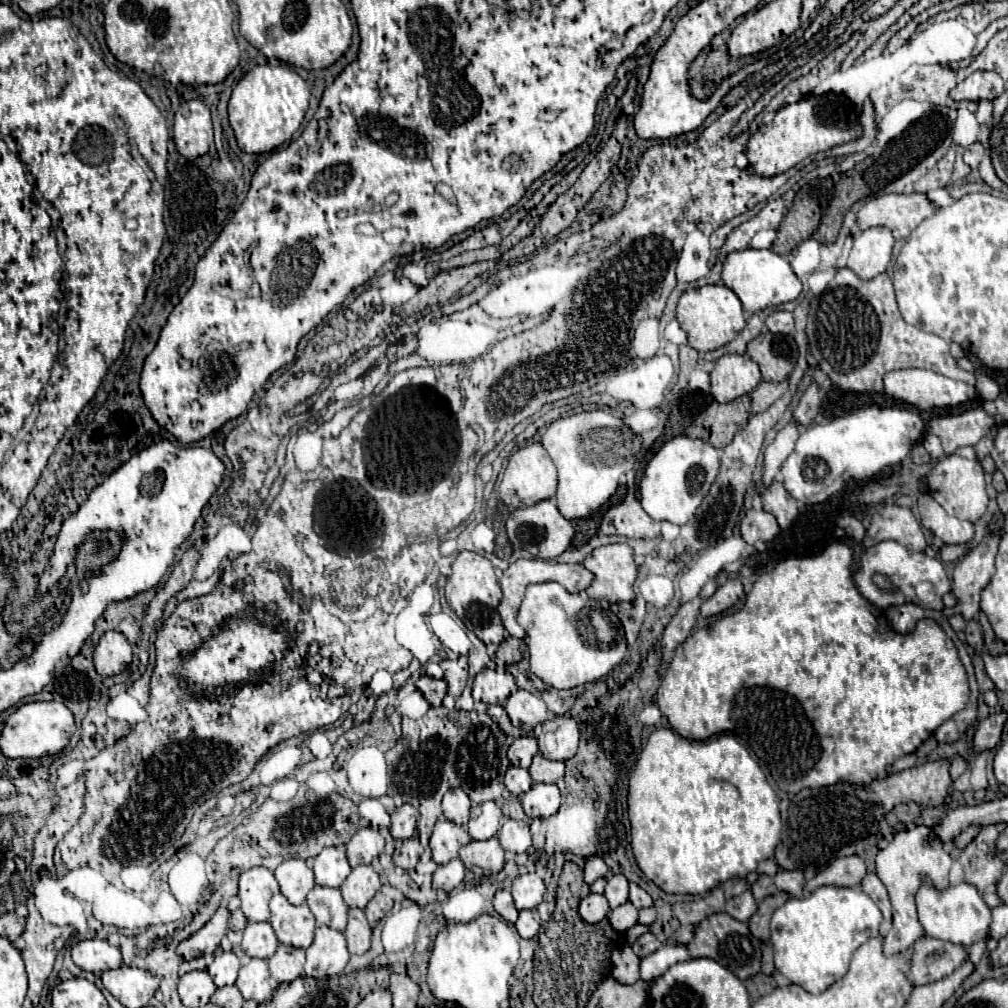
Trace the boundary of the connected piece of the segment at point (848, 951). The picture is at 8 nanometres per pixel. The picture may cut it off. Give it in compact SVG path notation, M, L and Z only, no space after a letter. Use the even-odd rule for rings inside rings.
M819 887L807 899L791 897L774 911L770 921L769 941L775 949L775 967L805 991L813 995L823 993L847 973L855 949L879 935L881 921L879 907L857 887ZM805 909L813 911L809 923L803 917Z

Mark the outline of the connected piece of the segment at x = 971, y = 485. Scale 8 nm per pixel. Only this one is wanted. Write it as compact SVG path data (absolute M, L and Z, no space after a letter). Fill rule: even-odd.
M949 455L945 459L939 459L937 465L927 475L927 485L931 497L951 515L959 519L967 519L971 523L977 523L989 503L989 497L985 493L985 473L981 469L979 461L969 461L959 455Z

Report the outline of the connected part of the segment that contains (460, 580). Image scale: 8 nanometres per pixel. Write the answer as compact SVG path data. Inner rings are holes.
M461 551L453 561L453 571L445 583L445 599L455 615L465 623L469 631L473 631L483 643L499 645L505 639L505 627L499 619L497 605L501 601L501 587L497 583L493 565L479 553Z

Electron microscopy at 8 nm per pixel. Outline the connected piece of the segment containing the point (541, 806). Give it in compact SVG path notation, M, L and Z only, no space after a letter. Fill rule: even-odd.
M535 783L523 797L521 797L523 811L529 819L535 817L549 817L561 805L561 791L553 783Z

